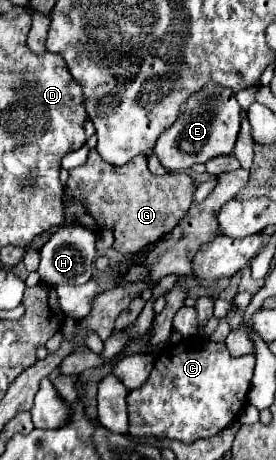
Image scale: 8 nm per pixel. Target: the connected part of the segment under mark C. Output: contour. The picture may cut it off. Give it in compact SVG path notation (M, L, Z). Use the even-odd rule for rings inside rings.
M196 336L196 340L186 338L170 346L156 360L148 380L126 396L128 432L134 436L176 438L184 444L216 436L228 428L246 406L254 360L254 354L234 358L224 344L204 336Z

